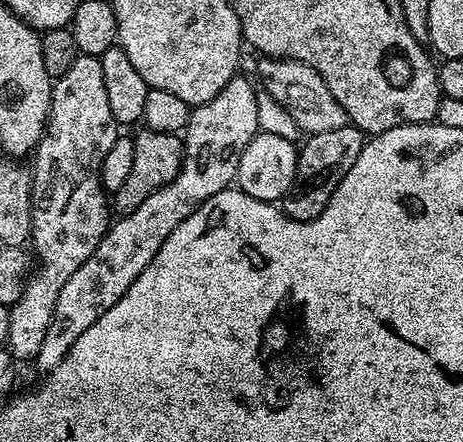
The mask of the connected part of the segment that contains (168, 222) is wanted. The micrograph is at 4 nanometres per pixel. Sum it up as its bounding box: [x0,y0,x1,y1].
[34,75,259,375]

